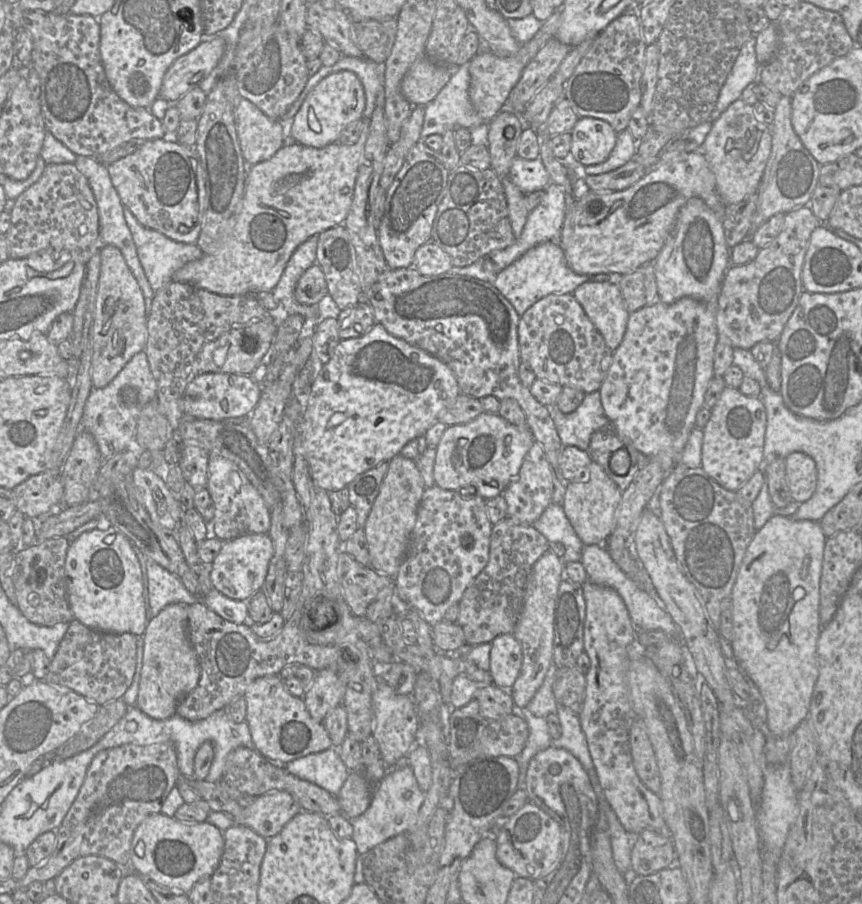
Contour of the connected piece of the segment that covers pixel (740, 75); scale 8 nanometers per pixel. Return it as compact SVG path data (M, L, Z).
M756 34L743 44L718 96L710 121L714 122L728 106L741 98L742 91L752 82L759 82L760 64L756 59Z

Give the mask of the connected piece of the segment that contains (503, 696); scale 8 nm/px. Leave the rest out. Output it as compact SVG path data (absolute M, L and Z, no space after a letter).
M495 685L479 687L474 699L479 703L481 715L487 720L498 720L513 714L515 703L510 691Z

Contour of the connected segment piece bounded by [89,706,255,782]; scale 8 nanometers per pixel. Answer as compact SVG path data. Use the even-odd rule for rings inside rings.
M137 706L129 707L127 713L114 725L95 745L91 747L89 754L96 754L102 750L118 747L124 744L136 744L147 746L154 743L170 743L174 746L178 768L185 777L194 776L194 757L205 741L213 742L214 758L205 780L209 782L219 781L222 778L223 769L228 753L236 747L243 746L254 749L254 743L250 734L249 726L244 721L235 723L229 716L227 708L215 711L209 717L198 721L189 721L177 714L165 720L155 720L145 715ZM128 722L137 723L137 730L133 733L126 730Z

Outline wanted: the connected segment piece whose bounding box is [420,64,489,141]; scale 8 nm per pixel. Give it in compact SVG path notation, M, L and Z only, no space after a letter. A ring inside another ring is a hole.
M468 64L455 67L448 83L424 107L420 141L432 134L443 135L456 127L464 127L471 133L482 126L489 126L482 121L470 101L469 84Z

